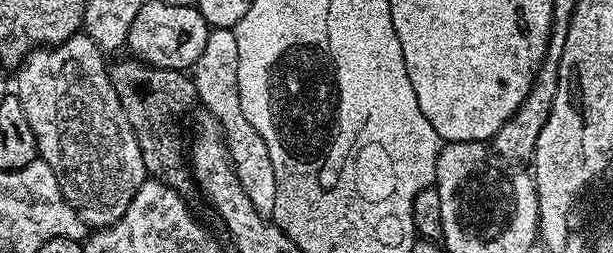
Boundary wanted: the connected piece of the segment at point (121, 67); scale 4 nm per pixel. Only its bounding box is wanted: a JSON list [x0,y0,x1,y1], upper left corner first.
[108,58,197,193]

